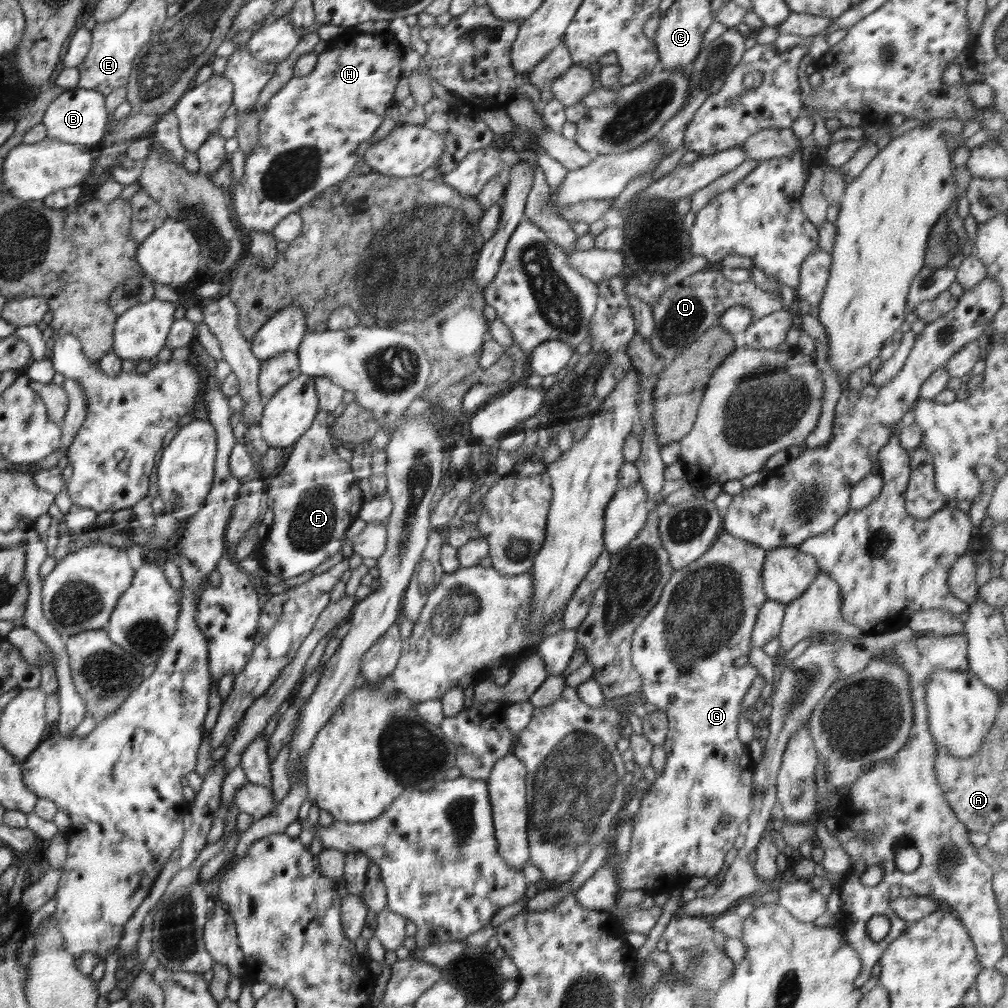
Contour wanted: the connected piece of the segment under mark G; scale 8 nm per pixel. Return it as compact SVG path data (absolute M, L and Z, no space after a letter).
M721 532L719 538L713 543L704 556L698 558L684 566L680 570L674 571L670 580L665 584L658 603L652 608L652 611L646 615L642 623L634 629L632 633L631 646L631 663L638 671L641 678L640 698L642 701L655 704L658 710L666 713L668 719L668 730L663 743L662 750L665 752L666 763L664 769L656 773L656 779L652 783L652 787L648 789L646 795L641 797L640 807L633 813L633 831L631 834L630 847L625 858L616 854L616 872L618 872L618 886L620 891L625 890L644 890L648 895L666 894L672 890L676 890L680 885L692 876L704 876L714 878L724 868L724 858L726 854L733 848L736 838L740 835L741 822L748 820L748 816L752 814L752 776L753 769L756 763L750 757L748 744L742 744L738 739L738 720L740 717L740 706L742 705L744 695L750 688L752 681L758 676L758 670L749 663L742 666L734 666L734 660L739 656L746 656L751 648L751 634L755 625L757 616L760 614L761 607L767 602L768 598L764 593L762 586L762 566L766 560L766 549L760 546L741 541L740 538L734 538L730 534Z

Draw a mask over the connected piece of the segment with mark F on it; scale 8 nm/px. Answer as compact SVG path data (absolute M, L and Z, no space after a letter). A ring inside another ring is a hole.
M318 410L310 428L294 443L292 453L281 472L266 479L264 506L274 513L274 523L269 528L267 536L258 543L253 557L258 560L260 567L278 578L292 578L312 571L332 554L340 552L345 544L348 528L352 522L359 519L360 510L364 505L359 481L354 478L350 464L339 458L336 448L330 442L334 421L332 412Z

